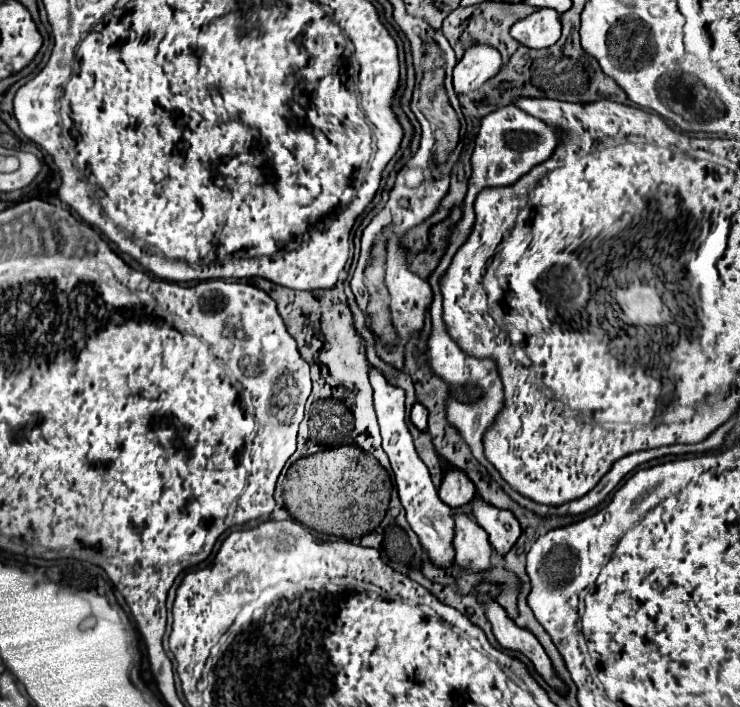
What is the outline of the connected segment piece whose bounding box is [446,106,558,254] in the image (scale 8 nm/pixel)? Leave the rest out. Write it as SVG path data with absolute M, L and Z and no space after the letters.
M504 106L484 116L480 132L476 136L474 152L470 158L472 174L468 178L468 192L466 192L464 206L462 206L462 218L450 228L450 234L446 238L446 248L448 248L446 254L452 248L452 240L462 234L468 234L468 230L472 228L476 194L486 186L508 186L516 182L532 166L544 162L554 152L556 144L558 144L558 134L550 126L536 120L534 116L528 116L526 112L518 110L516 106Z

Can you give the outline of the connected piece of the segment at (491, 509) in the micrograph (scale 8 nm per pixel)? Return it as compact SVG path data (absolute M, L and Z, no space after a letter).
M478 494L472 498L472 502L468 506L470 506L476 522L488 532L490 544L496 548L496 552L500 556L504 556L504 552L508 552L508 548L512 548L512 544L518 540L518 536L522 532L516 516L510 510L500 510L496 506L492 506Z

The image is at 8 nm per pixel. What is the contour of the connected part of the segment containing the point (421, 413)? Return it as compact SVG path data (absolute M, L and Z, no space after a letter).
M416 402L414 406L412 406L412 412L410 412L410 420L412 420L412 424L416 426L416 428L420 428L420 430L426 430L426 420L428 420L428 410L420 404L420 402Z

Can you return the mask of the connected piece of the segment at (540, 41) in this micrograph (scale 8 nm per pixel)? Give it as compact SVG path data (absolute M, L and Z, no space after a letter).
M540 8L510 28L510 36L528 48L548 48L560 38L560 32L560 14L552 8Z

